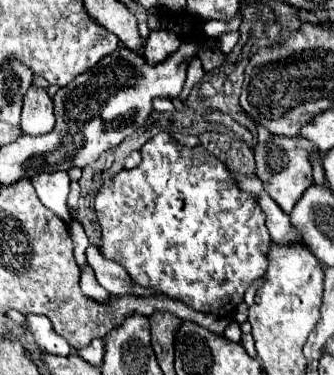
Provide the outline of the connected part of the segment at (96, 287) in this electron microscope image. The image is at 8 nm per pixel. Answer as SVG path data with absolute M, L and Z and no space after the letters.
M91 267L85 269L85 273L81 273L81 291L91 297L93 301L99 301L99 303L107 303L109 301L109 293L97 283L95 279L95 273Z

